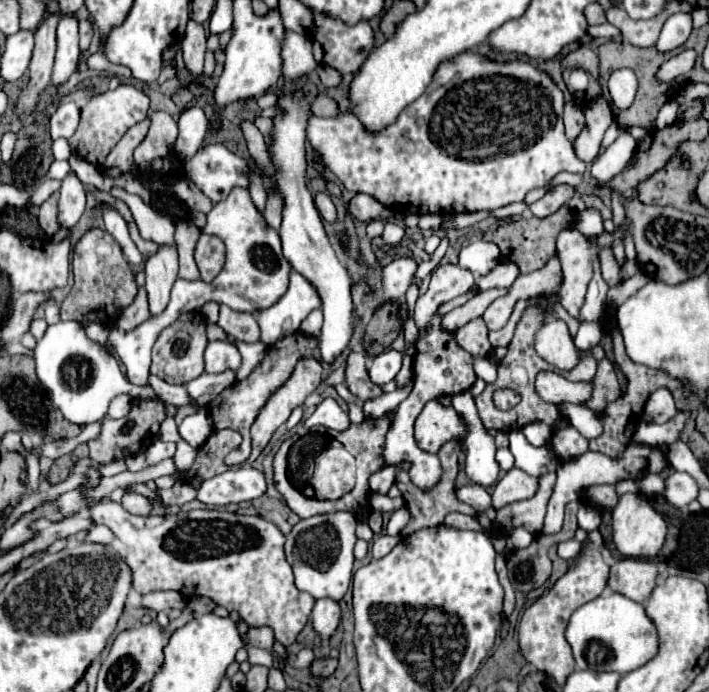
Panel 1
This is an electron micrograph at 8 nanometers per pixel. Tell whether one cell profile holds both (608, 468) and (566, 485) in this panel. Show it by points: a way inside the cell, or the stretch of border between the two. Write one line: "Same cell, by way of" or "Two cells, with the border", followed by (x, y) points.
Same cell, by way of (587, 468)

